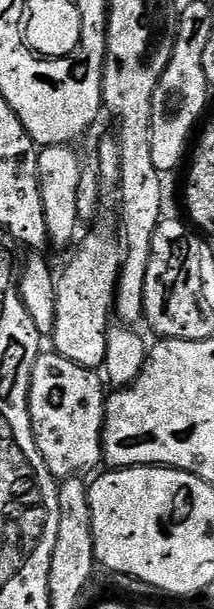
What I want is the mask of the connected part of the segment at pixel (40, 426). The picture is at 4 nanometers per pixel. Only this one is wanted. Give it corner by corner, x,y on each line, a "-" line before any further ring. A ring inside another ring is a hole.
55,350
38,355
31,382
29,383
29,413
33,423
33,438
37,442
37,455
41,457
44,471
50,472
58,481
80,477
103,460
103,380
96,371
63,358

